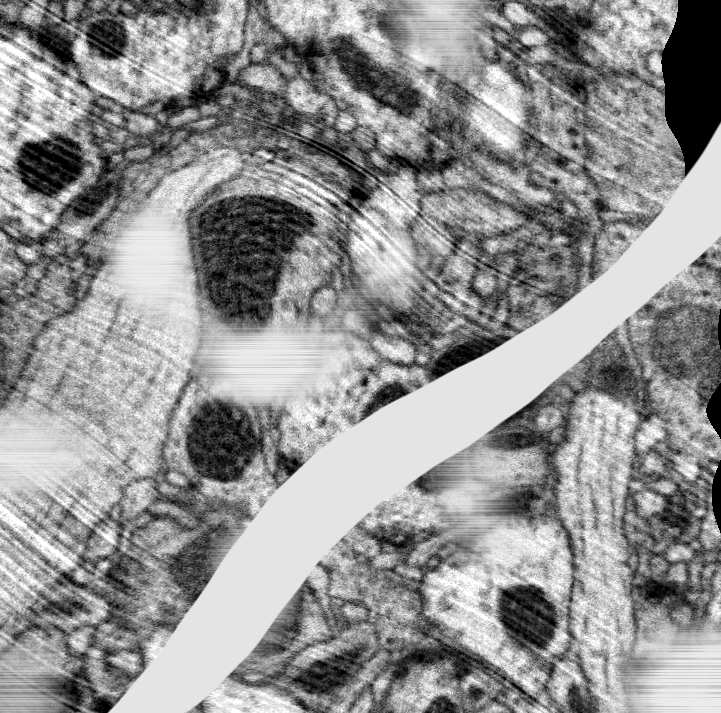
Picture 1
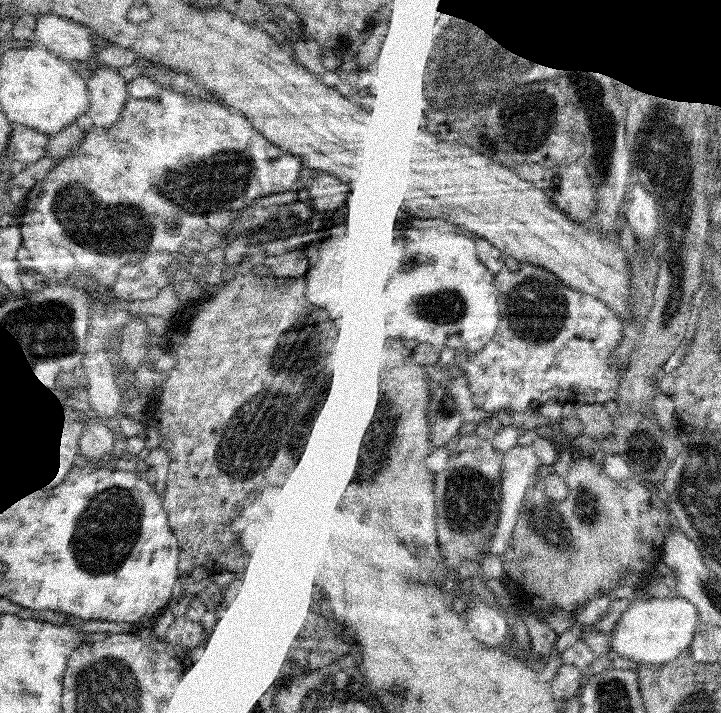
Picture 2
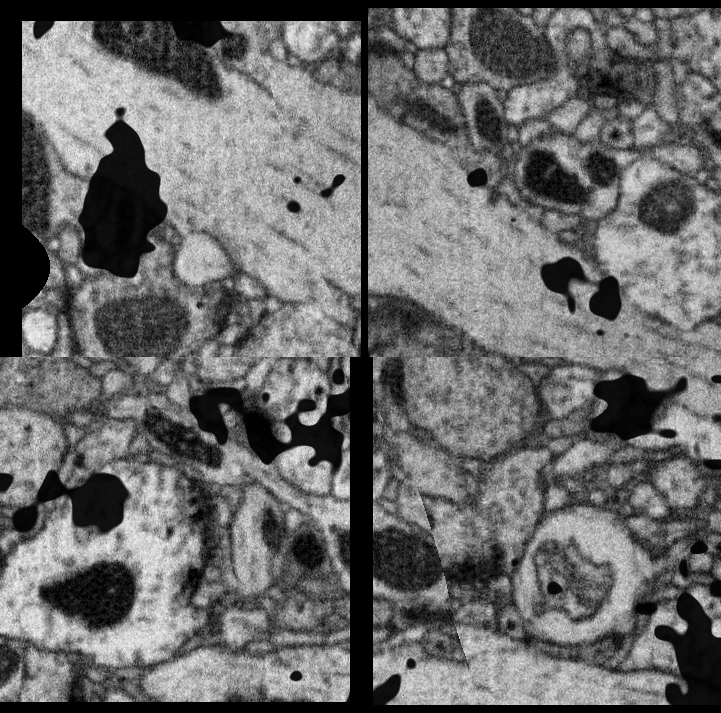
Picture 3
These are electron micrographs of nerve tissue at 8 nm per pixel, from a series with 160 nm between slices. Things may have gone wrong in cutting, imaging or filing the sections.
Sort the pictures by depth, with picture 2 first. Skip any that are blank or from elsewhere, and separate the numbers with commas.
2, 1, 3

